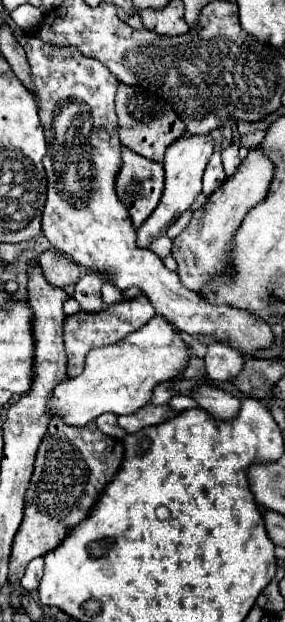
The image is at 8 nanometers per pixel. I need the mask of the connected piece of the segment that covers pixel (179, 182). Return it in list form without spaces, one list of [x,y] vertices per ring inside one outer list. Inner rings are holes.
[[[198,134],[198,136],[182,136],[178,138],[174,144],[170,144],[170,148],[166,150],[166,158],[164,158],[164,170],[166,170],[166,186],[160,198],[160,204],[156,206],[156,210],[148,216],[148,220],[136,230],[136,244],[140,248],[148,248],[150,242],[158,236],[162,236],[196,200],[196,196],[202,192],[202,174],[204,168],[210,160],[214,152],[214,138],[210,134]]]

